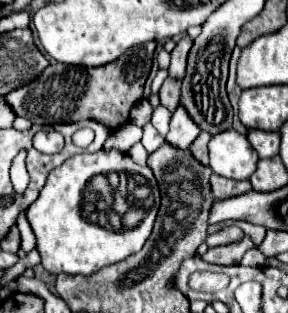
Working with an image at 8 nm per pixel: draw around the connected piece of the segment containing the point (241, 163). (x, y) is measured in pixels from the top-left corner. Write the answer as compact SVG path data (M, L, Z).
M234 128L212 136L210 144L210 168L224 178L248 180L256 170L258 156L246 136Z

